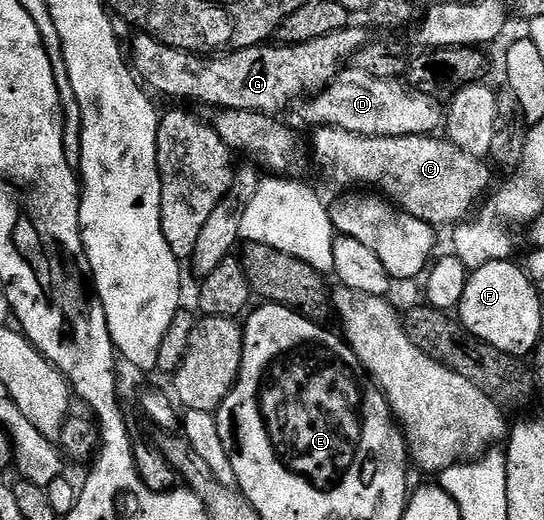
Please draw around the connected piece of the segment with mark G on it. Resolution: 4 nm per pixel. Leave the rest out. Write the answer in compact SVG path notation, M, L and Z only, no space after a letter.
M349 26L330 32L330 36L293 46L261 44L223 56L201 56L170 48L143 32L135 36L132 50L130 46L130 62L135 73L153 91L156 89L158 93L169 94L172 98L205 102L208 108L259 110L261 114L273 116L279 115L279 110L286 109L291 102L299 103L316 97L334 81L354 53L369 41L364 29Z

